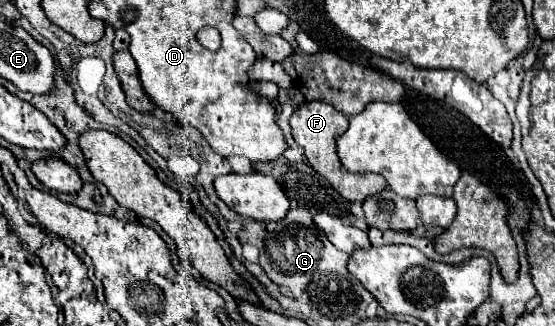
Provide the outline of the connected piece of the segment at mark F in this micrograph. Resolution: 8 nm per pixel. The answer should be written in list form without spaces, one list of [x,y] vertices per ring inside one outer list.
[[[310,101],[304,103],[302,107],[298,107],[290,119],[290,127],[292,127],[292,137],[294,141],[304,147],[304,155],[308,159],[308,163],[322,175],[326,177],[332,187],[348,201],[358,201],[362,203],[368,195],[374,195],[378,191],[382,191],[386,187],[386,179],[382,175],[376,173],[352,173],[346,171],[344,165],[340,165],[338,153],[336,153],[336,139],[348,129],[348,115],[340,113],[334,105],[328,103],[320,103],[320,101]]]

